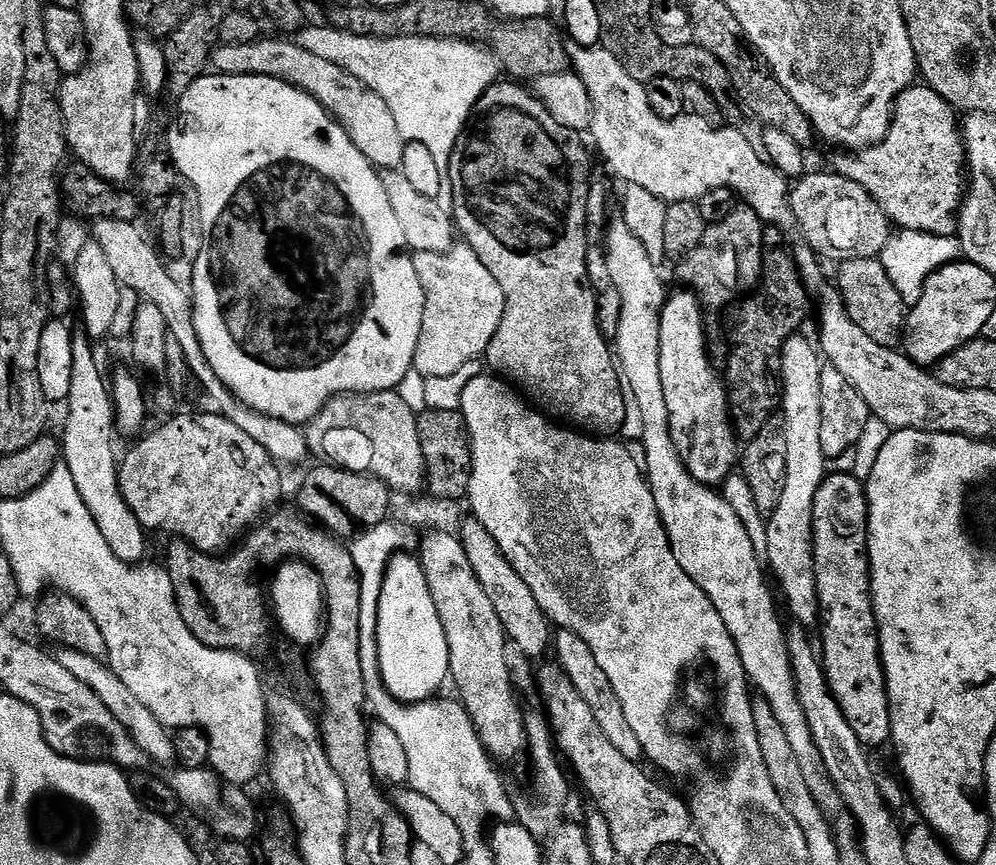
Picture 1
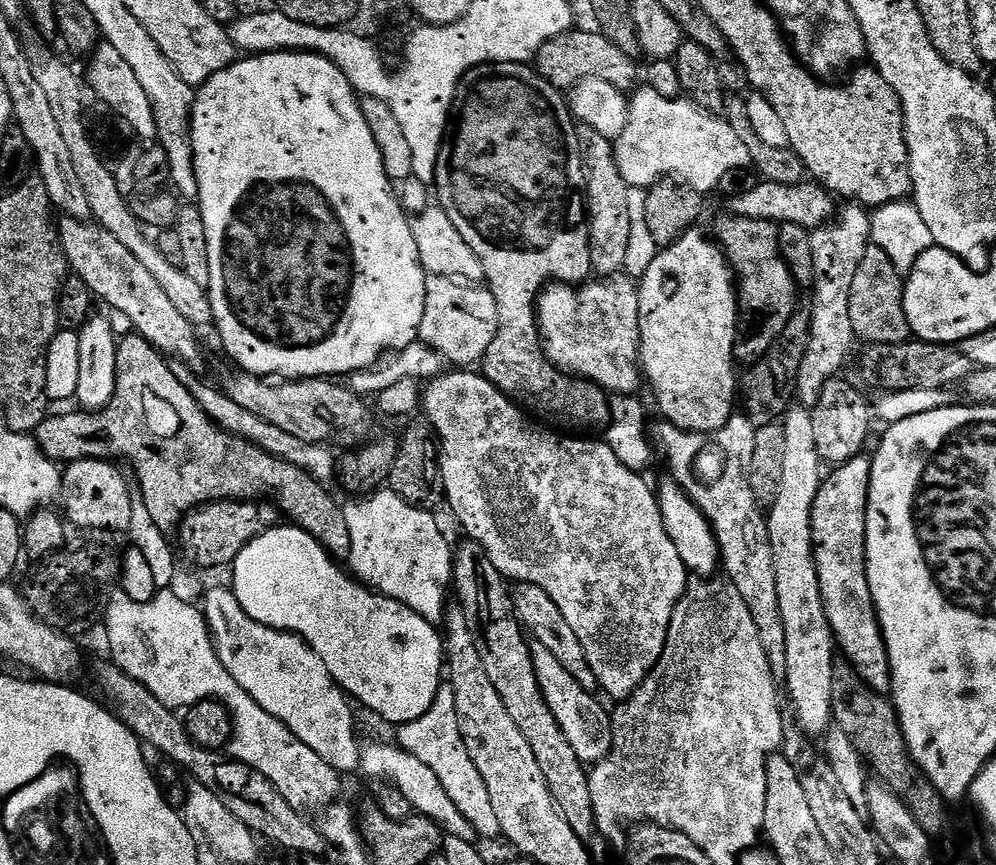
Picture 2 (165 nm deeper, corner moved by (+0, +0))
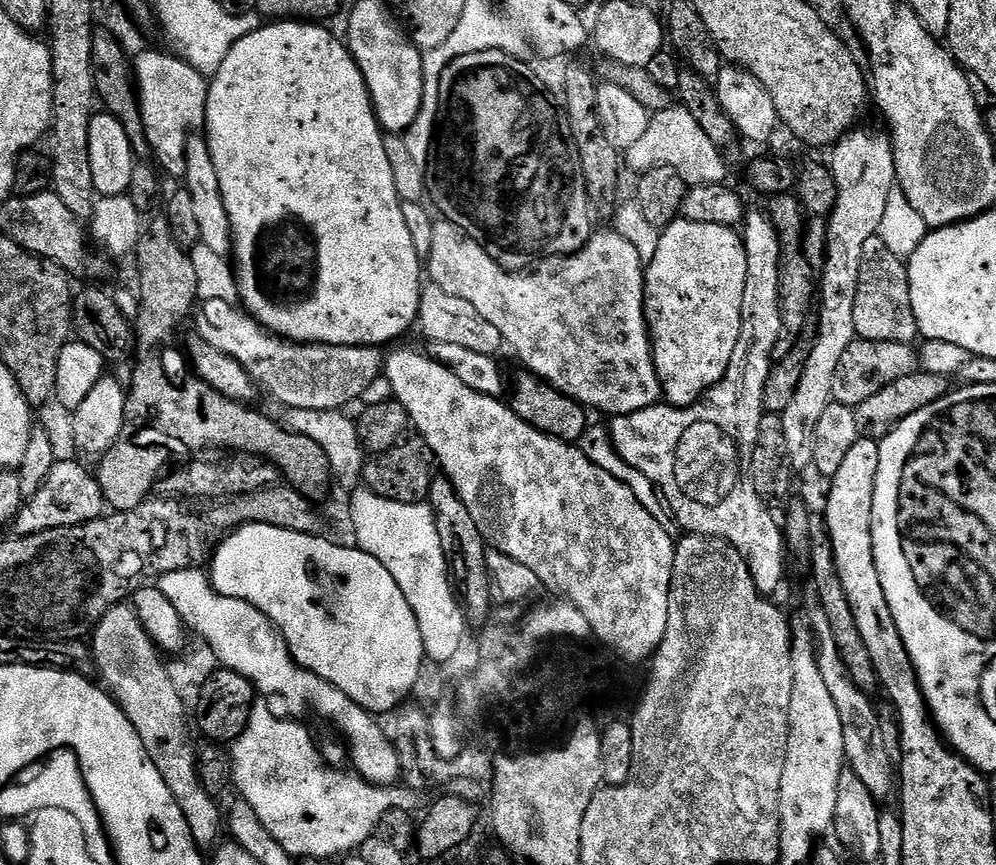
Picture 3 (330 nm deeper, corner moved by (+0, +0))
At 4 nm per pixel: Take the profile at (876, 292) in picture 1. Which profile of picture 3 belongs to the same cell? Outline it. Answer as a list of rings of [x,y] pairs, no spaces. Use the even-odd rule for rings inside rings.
[[[879,235],[866,242],[860,259],[860,271],[854,294],[854,330],[861,340],[870,342],[902,342],[915,345],[920,327],[914,318],[914,306],[910,302],[910,278],[907,263],[901,257],[890,254]]]

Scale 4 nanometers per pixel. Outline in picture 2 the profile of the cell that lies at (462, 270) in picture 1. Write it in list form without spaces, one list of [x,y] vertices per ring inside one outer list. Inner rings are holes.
[[[428,276],[426,310],[419,339],[428,344],[452,366],[472,366],[483,361],[498,330],[498,306],[487,287],[461,282],[450,276]]]

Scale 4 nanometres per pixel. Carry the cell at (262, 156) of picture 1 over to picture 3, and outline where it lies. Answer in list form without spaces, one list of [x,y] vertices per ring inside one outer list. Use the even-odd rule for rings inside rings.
[[[295,18],[281,20],[279,22],[268,22],[256,29],[256,31],[246,34],[226,54],[222,66],[217,70],[216,75],[211,77],[208,86],[208,105],[204,115],[204,128],[206,129],[206,141],[210,158],[214,164],[214,170],[218,176],[218,186],[222,192],[222,202],[226,208],[226,214],[230,220],[230,230],[232,231],[232,251],[230,253],[231,263],[234,265],[234,275],[236,279],[236,290],[239,303],[244,311],[256,321],[261,328],[267,328],[273,336],[278,336],[282,340],[292,340],[296,344],[329,344],[330,346],[354,346],[355,348],[367,348],[369,346],[385,346],[391,340],[396,340],[408,327],[417,323],[420,314],[420,290],[422,287],[422,258],[414,250],[414,242],[410,239],[410,230],[406,226],[406,218],[402,218],[404,204],[400,199],[398,190],[394,186],[394,172],[390,170],[390,160],[386,158],[384,149],[385,133],[376,120],[376,111],[372,108],[372,99],[368,93],[366,82],[362,78],[362,70],[354,62],[352,53],[349,52],[347,43],[336,36],[331,36],[327,32],[327,27],[321,26],[316,22],[301,22]]]

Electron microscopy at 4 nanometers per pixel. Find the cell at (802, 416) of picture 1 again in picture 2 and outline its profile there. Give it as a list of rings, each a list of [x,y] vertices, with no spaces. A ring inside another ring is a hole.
[[[789,407],[782,423],[786,430],[782,490],[778,490],[778,498],[770,506],[766,519],[774,558],[774,578],[778,582],[778,607],[782,610],[782,626],[786,629],[786,694],[792,698],[795,723],[809,737],[820,738],[833,723],[831,674],[834,661],[832,627],[826,618],[812,553],[812,507],[820,489],[822,461],[818,446],[814,446],[814,422],[809,409]]]

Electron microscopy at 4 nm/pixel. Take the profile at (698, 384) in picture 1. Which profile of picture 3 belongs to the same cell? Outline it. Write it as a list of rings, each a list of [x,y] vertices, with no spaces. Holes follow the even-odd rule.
[[[677,218],[661,231],[658,250],[647,264],[644,274],[644,319],[648,322],[648,335],[652,342],[652,361],[660,379],[660,391],[667,403],[674,404],[678,408],[695,404],[726,374],[726,366],[730,366],[730,354],[734,354],[734,345],[738,342],[738,330],[742,326],[742,290],[744,287],[746,287],[746,254],[741,233],[736,228],[710,226],[706,222],[690,222]]]

